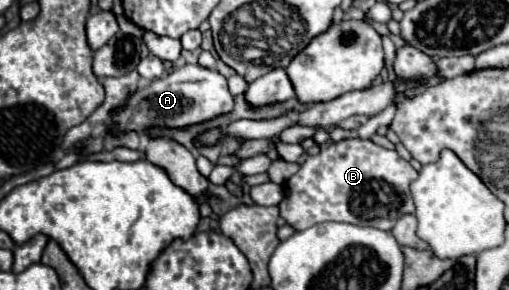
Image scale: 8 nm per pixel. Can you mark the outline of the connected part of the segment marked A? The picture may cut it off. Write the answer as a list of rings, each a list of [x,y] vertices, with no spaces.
[[[184,64],[170,72],[164,78],[152,80],[148,86],[134,90],[130,98],[118,110],[110,112],[112,126],[108,130],[110,136],[126,134],[126,132],[146,132],[154,126],[158,128],[186,128],[192,124],[204,124],[212,118],[224,116],[232,112],[234,98],[228,92],[226,78],[216,70],[206,70],[200,64]]]

